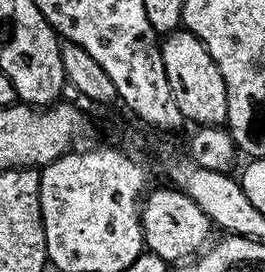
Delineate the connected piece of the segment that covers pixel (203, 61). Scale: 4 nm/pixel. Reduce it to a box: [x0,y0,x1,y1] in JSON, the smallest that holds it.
[160,29,227,127]

